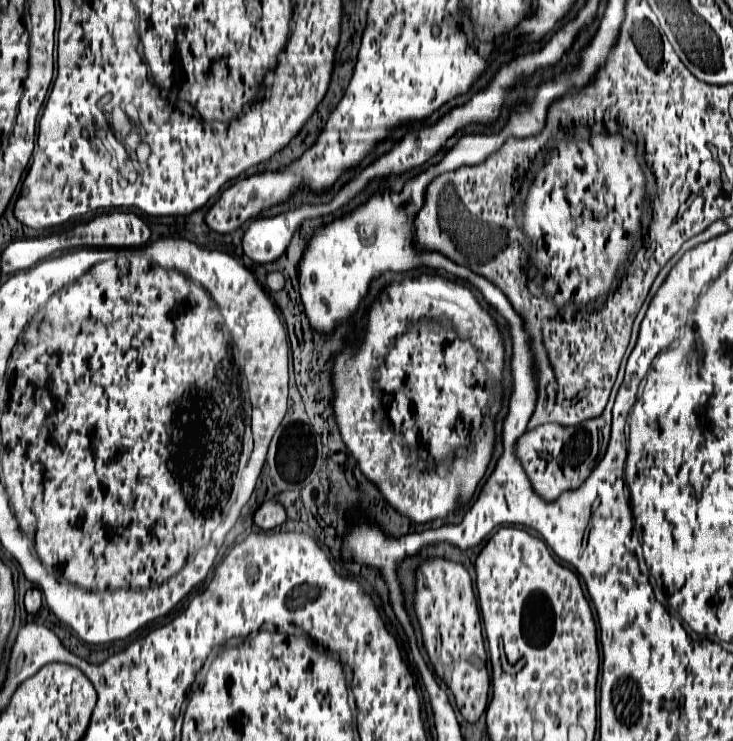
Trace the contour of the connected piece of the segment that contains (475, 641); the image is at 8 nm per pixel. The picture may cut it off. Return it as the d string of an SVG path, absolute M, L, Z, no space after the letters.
M447 559L425 561L417 571L415 613L421 625L425 649L437 675L455 693L461 715L469 723L475 723L487 709L491 679L487 669L487 651L483 645L481 615L467 569Z

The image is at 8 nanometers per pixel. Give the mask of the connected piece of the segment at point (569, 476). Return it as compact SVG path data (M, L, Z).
M611 403L603 411L603 415L595 419L587 419L581 425L563 427L559 423L545 423L531 429L517 443L517 457L521 459L535 491L543 495L543 499L553 501L565 491L577 489L591 473L591 469L599 463L607 449L611 433Z

